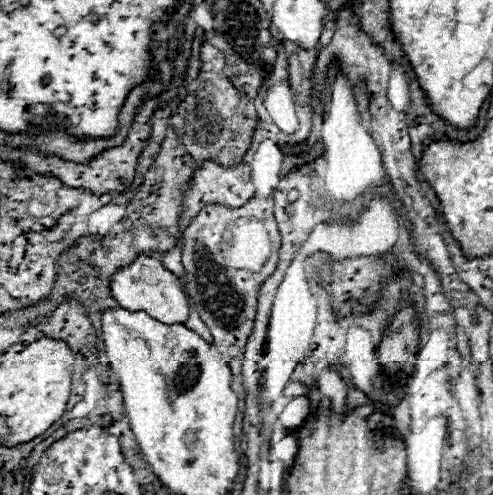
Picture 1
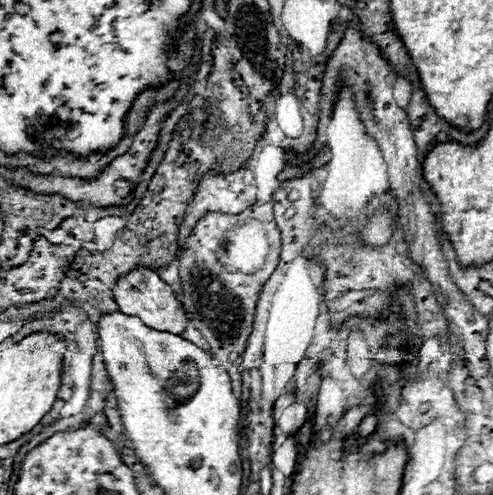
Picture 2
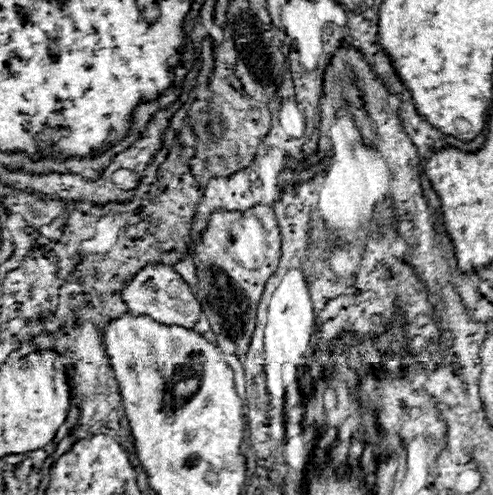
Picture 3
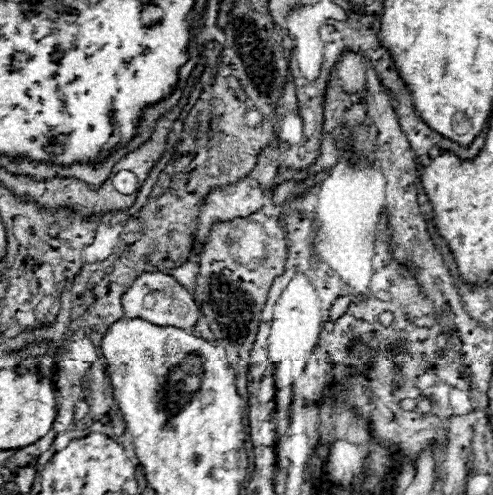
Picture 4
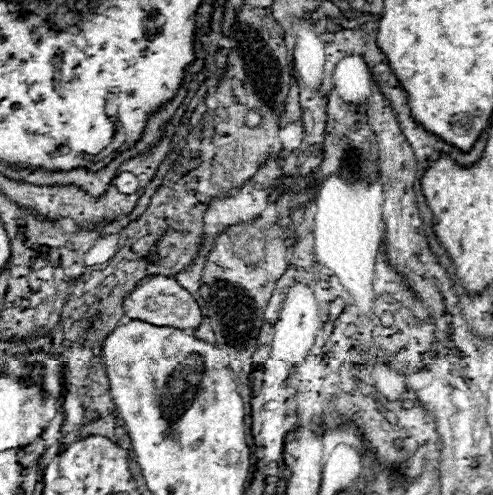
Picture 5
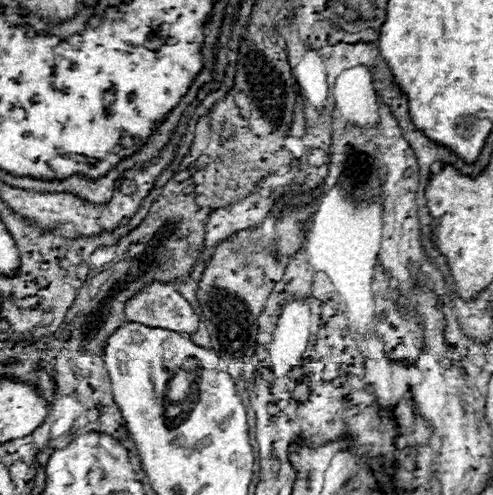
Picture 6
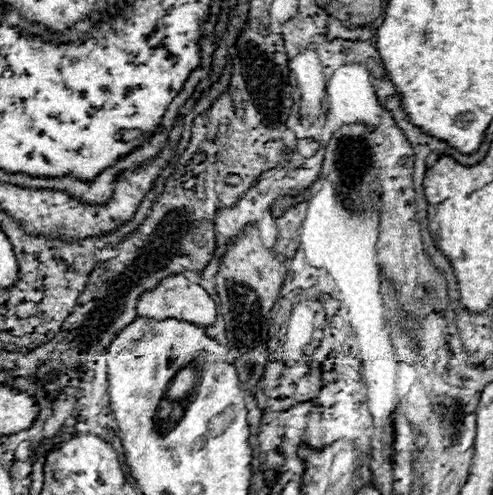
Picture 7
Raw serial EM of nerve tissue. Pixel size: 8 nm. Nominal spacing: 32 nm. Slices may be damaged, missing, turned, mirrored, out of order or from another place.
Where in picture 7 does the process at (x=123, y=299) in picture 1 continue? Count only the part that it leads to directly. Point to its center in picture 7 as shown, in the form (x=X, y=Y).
(x=177, y=296)

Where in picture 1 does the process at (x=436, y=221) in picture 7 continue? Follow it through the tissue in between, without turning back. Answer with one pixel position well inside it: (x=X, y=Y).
(x=483, y=185)

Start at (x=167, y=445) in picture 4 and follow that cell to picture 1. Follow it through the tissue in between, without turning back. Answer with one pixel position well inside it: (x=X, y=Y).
(x=179, y=397)

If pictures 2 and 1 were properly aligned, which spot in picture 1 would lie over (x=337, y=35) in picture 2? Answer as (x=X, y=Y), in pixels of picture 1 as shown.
(x=332, y=34)

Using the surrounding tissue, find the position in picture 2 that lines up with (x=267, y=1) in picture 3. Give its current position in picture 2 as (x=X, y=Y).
(x=271, y=3)

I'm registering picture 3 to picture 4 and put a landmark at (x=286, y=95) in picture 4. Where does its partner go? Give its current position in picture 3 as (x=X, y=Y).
(x=287, y=94)

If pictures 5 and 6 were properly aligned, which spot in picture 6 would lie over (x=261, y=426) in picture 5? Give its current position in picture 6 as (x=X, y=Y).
(x=262, y=429)

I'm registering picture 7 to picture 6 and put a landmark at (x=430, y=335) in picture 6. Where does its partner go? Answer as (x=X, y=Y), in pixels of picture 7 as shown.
(x=434, y=341)

